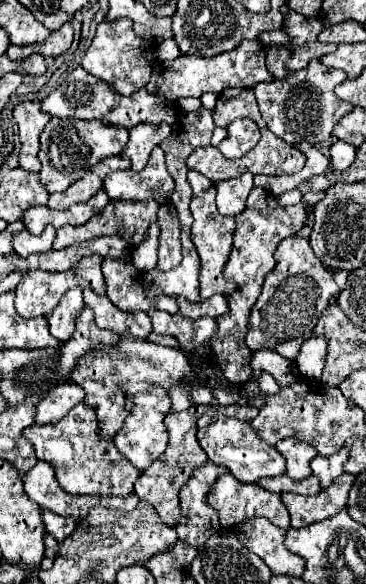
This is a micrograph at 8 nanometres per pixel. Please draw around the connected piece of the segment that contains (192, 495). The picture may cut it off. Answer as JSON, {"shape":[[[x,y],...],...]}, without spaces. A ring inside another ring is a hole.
{"shape":[[[207,461],[203,467],[199,467],[193,477],[181,487],[179,499],[183,517],[175,525],[179,541],[187,541],[191,547],[199,547],[207,541],[207,537],[221,531],[219,525],[219,513],[207,505],[207,497],[213,489],[213,483],[219,475],[223,475],[227,469]]]}

